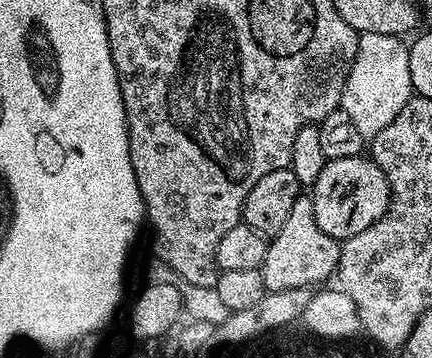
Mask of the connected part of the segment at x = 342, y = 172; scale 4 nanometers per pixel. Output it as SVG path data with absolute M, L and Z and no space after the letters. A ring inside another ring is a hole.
M365 154L355 158L326 160L323 170L319 170L319 178L315 178L311 186L311 195L315 206L315 222L319 222L319 227L338 242L355 234L363 234L367 226L379 222L379 218L383 218L389 209L387 178L376 162Z

